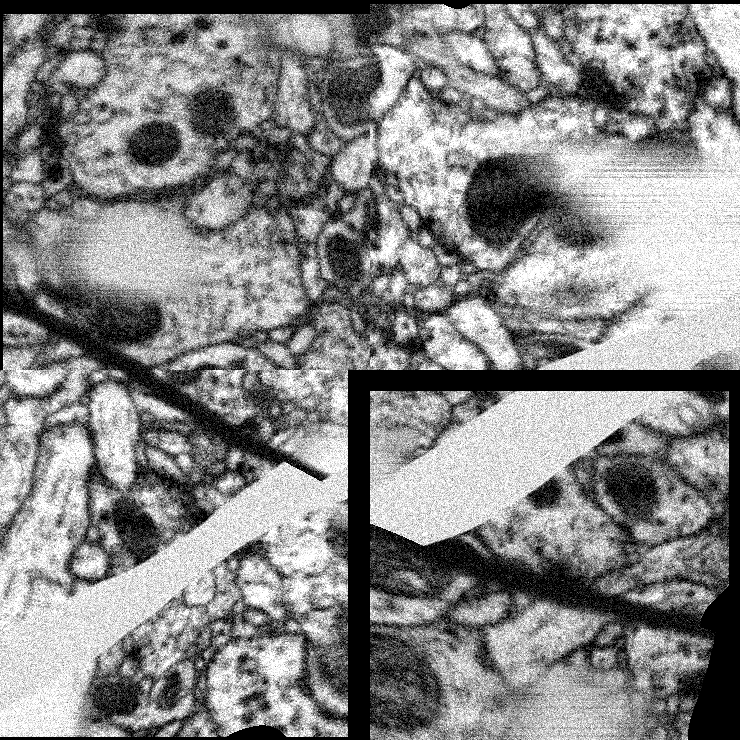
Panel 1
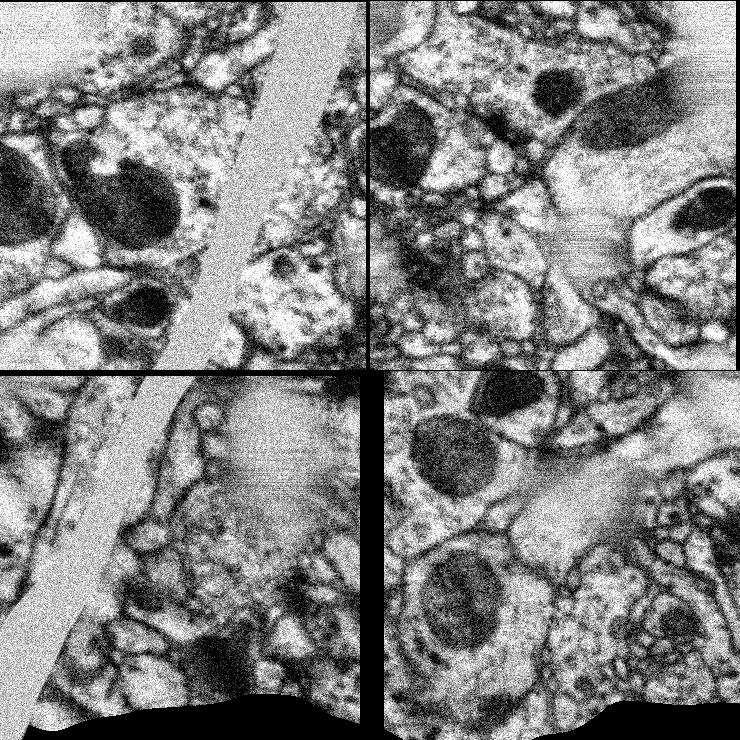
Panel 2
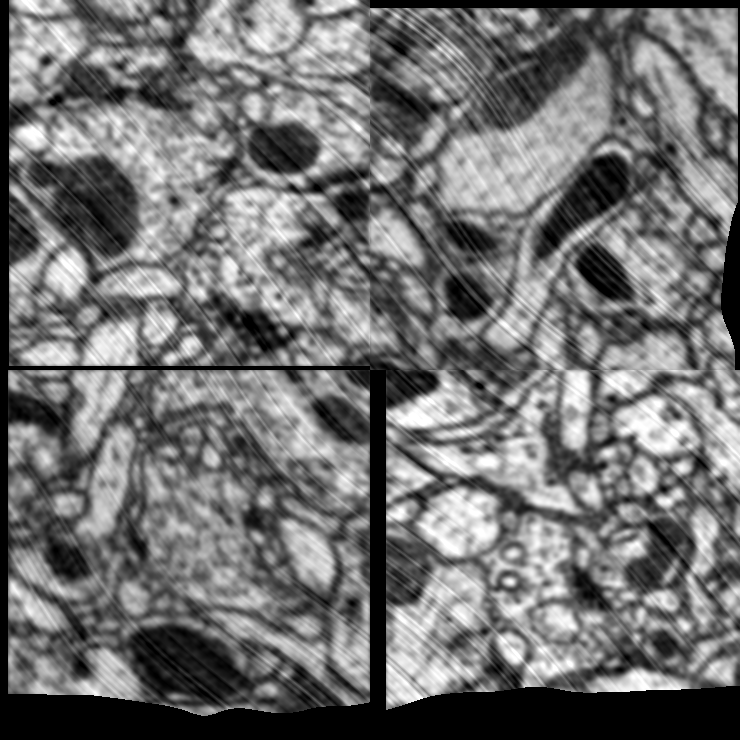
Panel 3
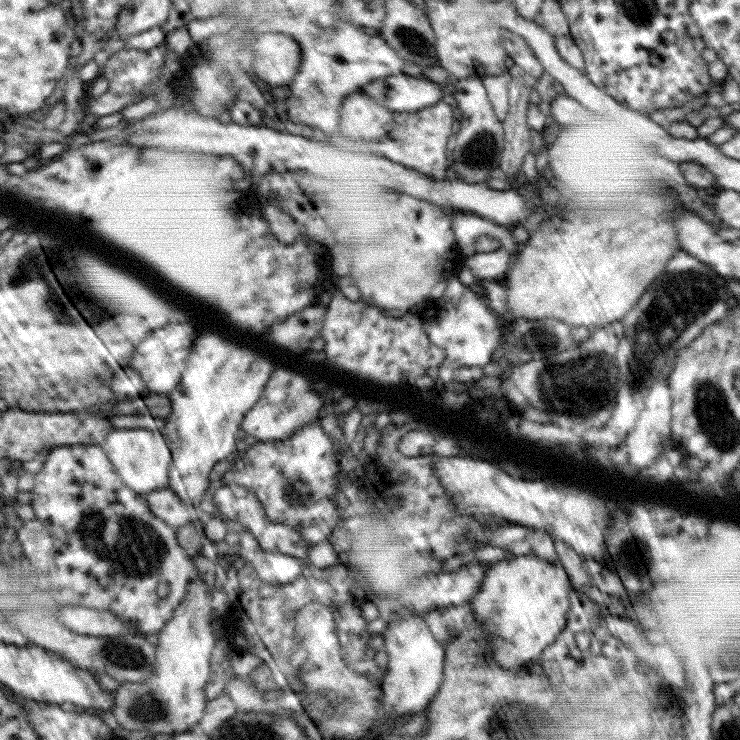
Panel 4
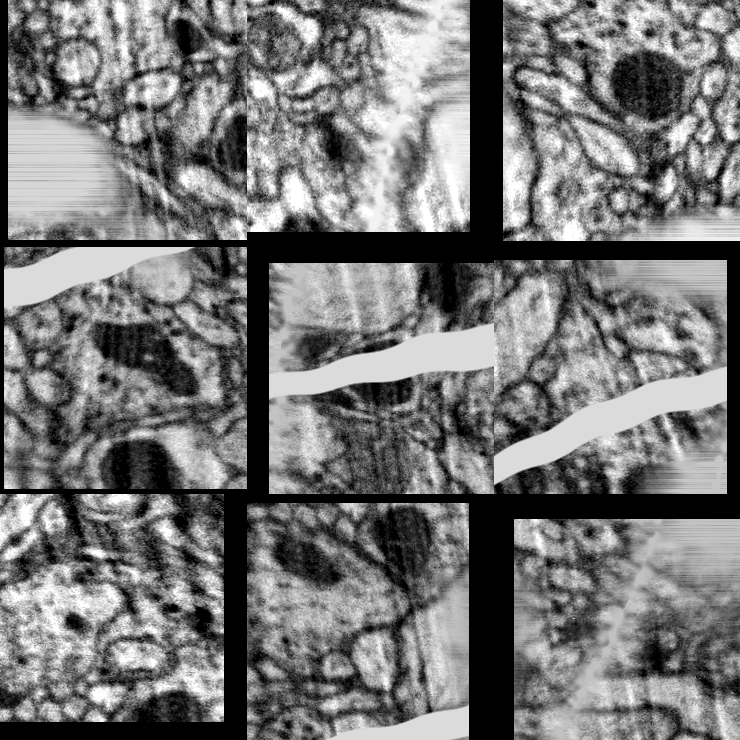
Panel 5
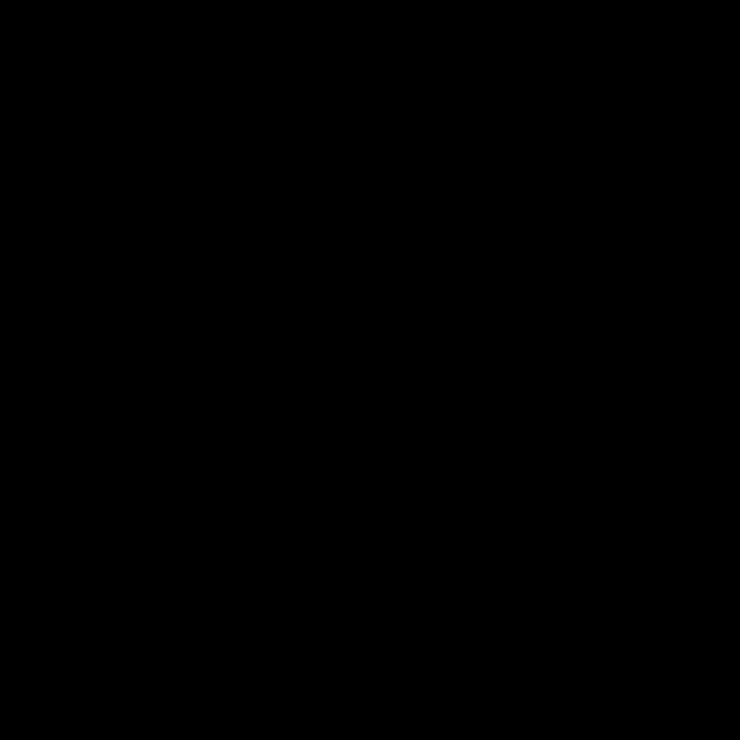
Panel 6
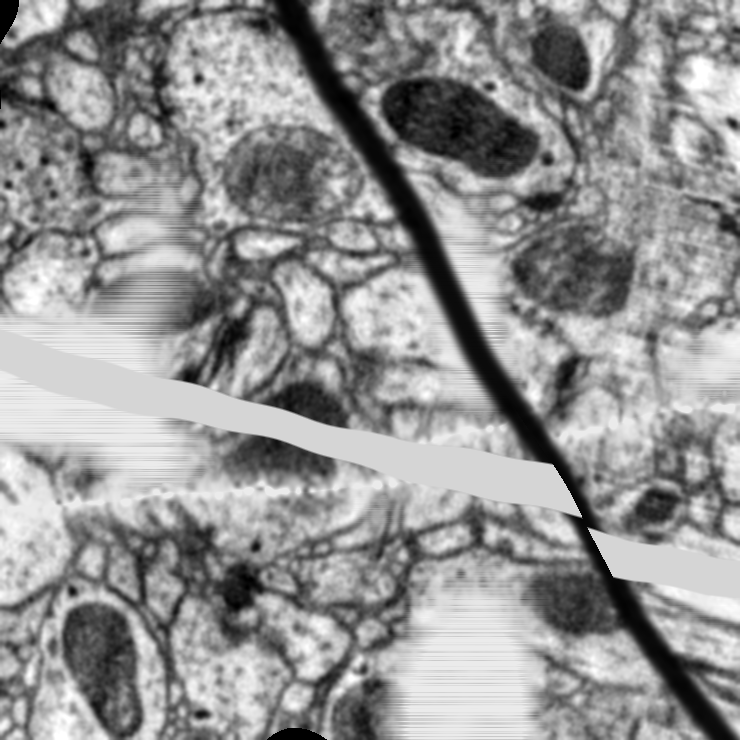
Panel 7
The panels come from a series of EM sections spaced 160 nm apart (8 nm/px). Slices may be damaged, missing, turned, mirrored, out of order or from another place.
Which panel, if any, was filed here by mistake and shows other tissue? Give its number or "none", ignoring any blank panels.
7

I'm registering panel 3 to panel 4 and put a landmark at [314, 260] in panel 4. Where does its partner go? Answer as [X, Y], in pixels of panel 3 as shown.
[202, 150]

